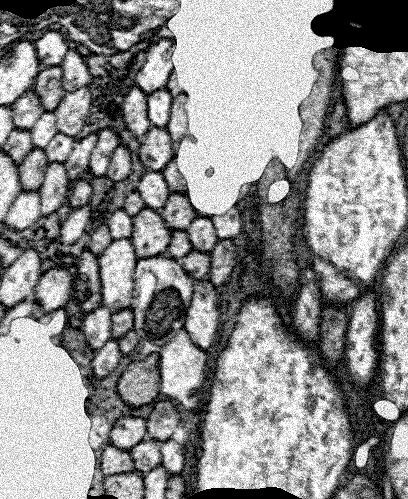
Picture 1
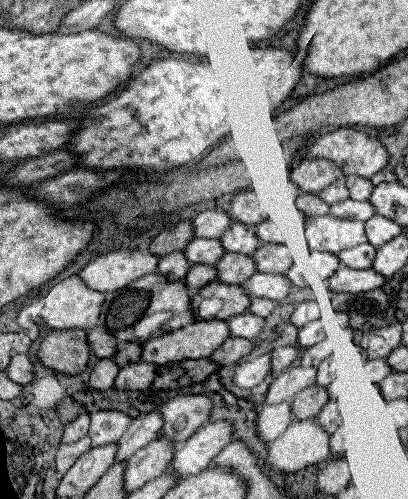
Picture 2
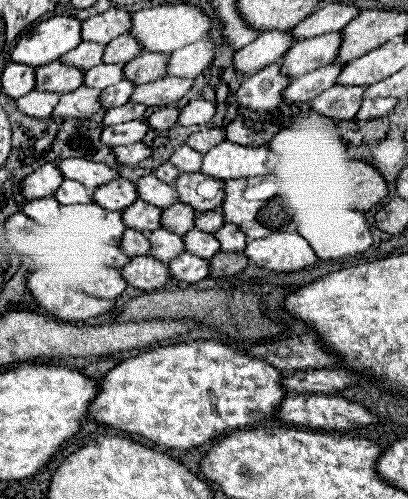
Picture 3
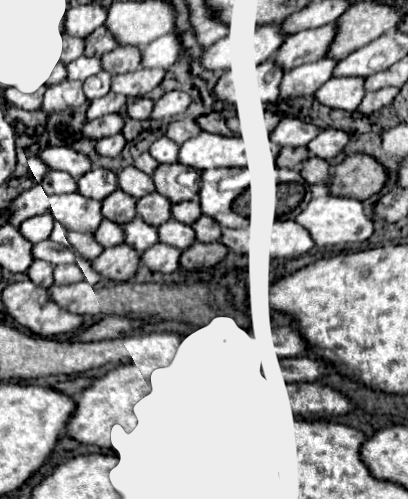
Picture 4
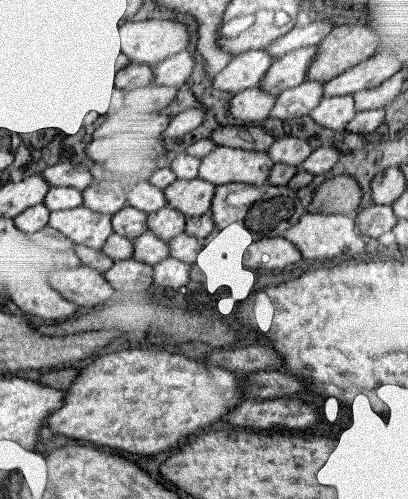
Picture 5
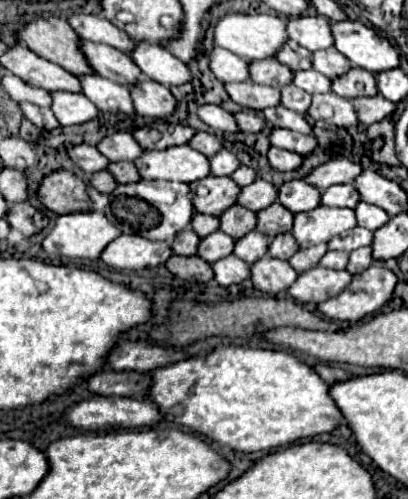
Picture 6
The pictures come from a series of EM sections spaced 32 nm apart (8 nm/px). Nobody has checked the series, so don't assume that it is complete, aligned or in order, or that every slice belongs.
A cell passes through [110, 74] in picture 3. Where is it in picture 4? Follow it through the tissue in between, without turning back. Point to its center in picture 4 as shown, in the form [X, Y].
[83, 67]

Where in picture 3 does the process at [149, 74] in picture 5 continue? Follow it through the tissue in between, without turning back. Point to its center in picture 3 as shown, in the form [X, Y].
[148, 68]

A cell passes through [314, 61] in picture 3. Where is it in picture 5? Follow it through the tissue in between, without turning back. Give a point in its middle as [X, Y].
[290, 71]

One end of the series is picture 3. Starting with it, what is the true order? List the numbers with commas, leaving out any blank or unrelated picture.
3, 2, 4, 6, 1, 5

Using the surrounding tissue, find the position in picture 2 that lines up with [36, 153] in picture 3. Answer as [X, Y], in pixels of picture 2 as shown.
[402, 286]

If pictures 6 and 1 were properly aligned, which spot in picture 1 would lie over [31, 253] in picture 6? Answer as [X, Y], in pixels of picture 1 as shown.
[196, 421]

